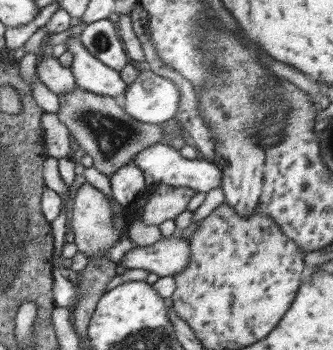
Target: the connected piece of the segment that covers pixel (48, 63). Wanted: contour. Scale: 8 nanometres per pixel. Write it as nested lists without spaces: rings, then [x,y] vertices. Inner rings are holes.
[[[51,56],[43,57],[36,63],[36,76],[56,96],[63,95],[73,86],[77,87],[77,84],[73,84],[71,70],[61,66],[59,60]]]

